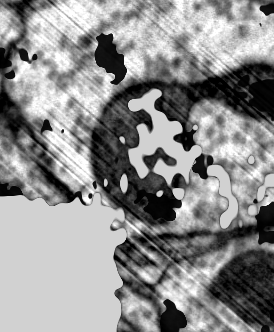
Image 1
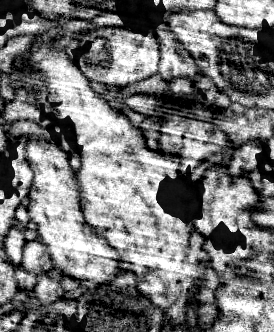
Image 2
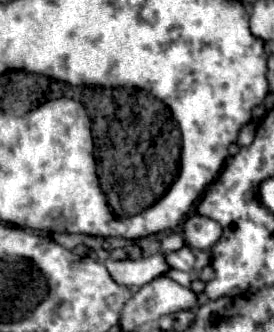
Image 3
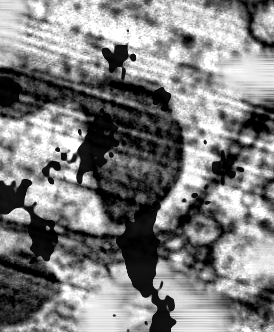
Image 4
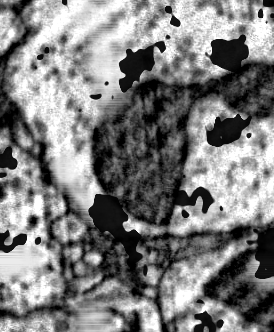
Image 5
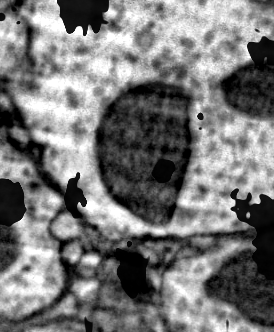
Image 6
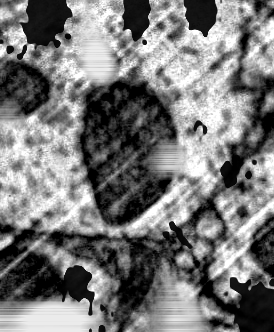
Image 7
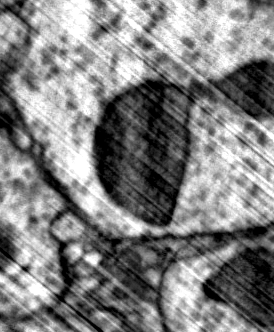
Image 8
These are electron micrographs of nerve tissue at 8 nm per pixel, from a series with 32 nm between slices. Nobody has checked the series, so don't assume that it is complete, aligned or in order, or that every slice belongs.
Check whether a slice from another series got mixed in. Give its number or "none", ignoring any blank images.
2

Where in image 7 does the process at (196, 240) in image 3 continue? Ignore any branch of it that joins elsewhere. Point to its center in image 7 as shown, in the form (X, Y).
(208, 226)

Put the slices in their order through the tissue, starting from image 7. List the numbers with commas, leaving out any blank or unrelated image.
7, 6, 8, 5, 1, 4, 3

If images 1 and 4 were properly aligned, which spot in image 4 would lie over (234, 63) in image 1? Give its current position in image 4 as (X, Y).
(39, 63)

